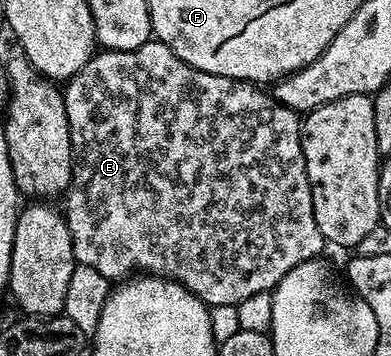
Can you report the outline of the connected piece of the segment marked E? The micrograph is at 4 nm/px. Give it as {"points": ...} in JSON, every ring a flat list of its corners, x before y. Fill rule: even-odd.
{"points":[[152,38,145,42,145,46,137,46,137,50,96,51,91,61,76,76,66,81,62,93,65,114,69,114,71,135,71,184,65,193,65,215,69,234,73,238,76,264,91,266,110,282,119,282,139,273,165,276,184,284,208,306,237,305,253,294,271,292,281,282,281,278,293,270,293,266,316,259,322,253,319,251,325,248,325,241,313,218,313,198,305,170,305,154,299,141,301,116,275,99,270,91,245,80,205,74,205,70,197,70,189,66,189,62,181,62,181,58,177,58,169,46]]}

